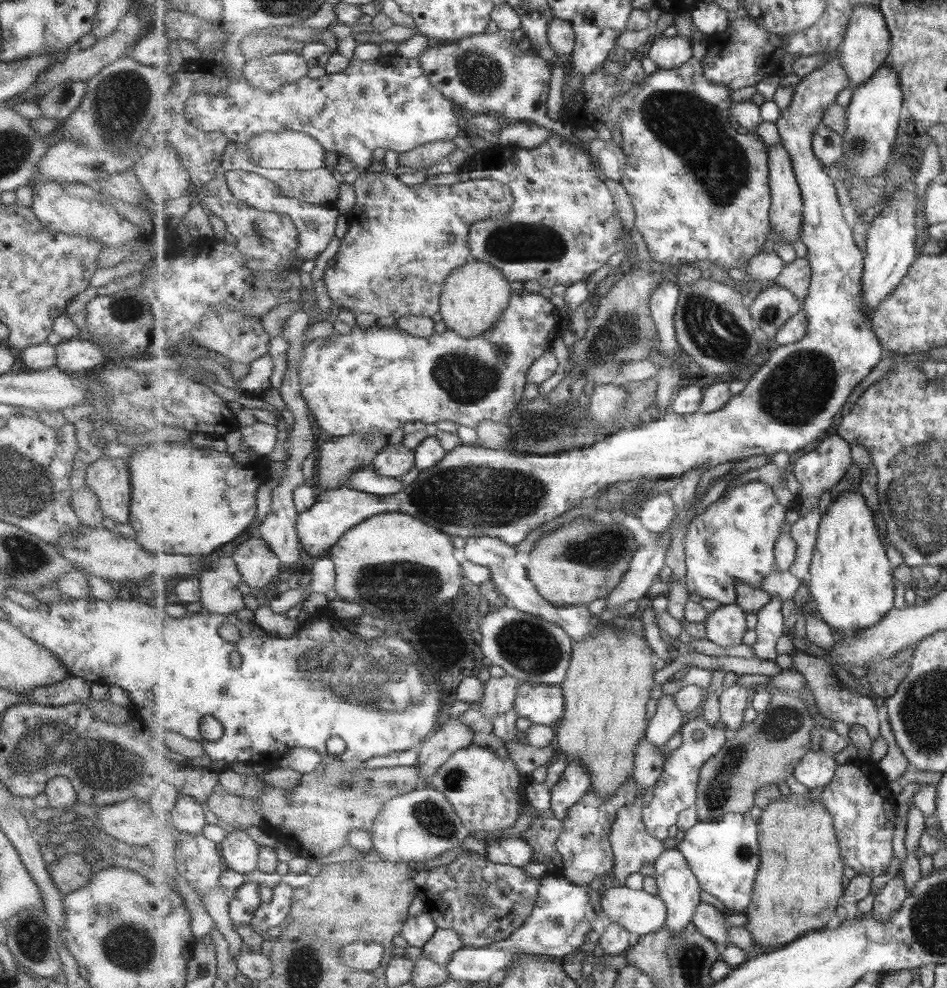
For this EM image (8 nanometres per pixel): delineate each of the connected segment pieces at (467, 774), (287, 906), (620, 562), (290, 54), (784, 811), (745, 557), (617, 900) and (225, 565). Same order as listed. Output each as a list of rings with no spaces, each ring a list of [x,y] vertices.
[[[471,745],[457,751],[432,778],[431,786],[447,796],[462,818],[465,826],[475,835],[488,835],[491,830],[505,830],[511,828],[521,817],[521,808],[527,803],[525,786],[529,778],[521,776],[516,764],[510,756],[496,756],[490,749]]]
[[[290,873],[281,876],[282,879],[272,890],[272,899],[262,902],[256,910],[252,927],[258,932],[267,932],[269,928],[279,927],[288,919],[292,906],[294,906],[294,894],[299,888],[305,888],[313,881],[310,874]]]
[[[587,516],[542,536],[529,553],[526,566],[530,581],[539,594],[558,608],[588,606],[595,600],[607,599],[623,582],[635,553],[640,549],[633,532],[623,525],[618,526],[615,536],[611,534],[611,525]]]
[[[287,51],[247,60],[242,73],[254,85],[273,92],[282,84],[297,83],[307,76],[310,66],[301,52]]]
[[[792,794],[789,797],[782,796],[780,800],[771,803],[767,808],[762,811],[759,817],[759,832],[760,832],[760,852],[761,852],[761,868],[755,881],[753,898],[751,904],[744,912],[747,915],[747,922],[744,928],[752,935],[753,942],[757,951],[769,952],[774,951],[788,944],[795,942],[798,938],[805,936],[808,932],[815,932],[816,930],[823,930],[825,927],[834,923],[835,910],[839,906],[839,900],[843,898],[844,891],[846,890],[843,880],[843,864],[842,852],[839,844],[839,839],[836,835],[835,823],[824,802],[811,800],[808,798],[808,794]]]
[[[759,481],[729,486],[717,501],[707,506],[703,514],[695,516],[690,524],[686,540],[686,582],[691,594],[727,605],[737,602],[737,582],[761,589],[765,578],[776,570],[776,544],[782,530],[786,530],[783,524],[787,524],[787,506],[777,500],[772,486]]]
[[[627,886],[609,887],[601,895],[598,909],[602,909],[611,923],[622,924],[629,932],[646,934],[657,932],[666,924],[668,908],[663,899],[645,889],[634,890]]]
[[[231,557],[221,558],[212,563],[209,570],[200,576],[201,581],[201,601],[203,611],[223,615],[227,619],[233,619],[239,610],[245,609],[243,594],[237,590],[237,586],[243,582],[243,577],[237,568],[237,563]]]

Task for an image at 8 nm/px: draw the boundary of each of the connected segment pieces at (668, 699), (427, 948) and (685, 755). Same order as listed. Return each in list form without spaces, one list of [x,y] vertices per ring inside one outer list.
[[[674,694],[661,696],[657,703],[657,711],[649,721],[646,738],[660,749],[665,746],[681,727],[686,724],[688,717],[685,716],[674,701]]]
[[[438,928],[435,936],[424,946],[423,951],[433,962],[447,966],[454,959],[455,953],[464,947],[458,932],[450,928]]]
[[[713,725],[708,727],[700,740],[693,740],[692,735],[683,734],[679,748],[666,754],[664,771],[654,786],[652,801],[643,809],[644,823],[648,831],[661,842],[665,842],[667,838],[675,834],[680,814],[696,806],[701,769],[712,756],[723,748],[731,733],[722,725]]]

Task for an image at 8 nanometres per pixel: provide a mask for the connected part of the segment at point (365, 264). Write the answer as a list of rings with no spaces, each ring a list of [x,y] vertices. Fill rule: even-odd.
[[[387,170],[379,173],[365,173],[360,176],[354,183],[354,190],[356,192],[357,208],[361,210],[359,214],[359,224],[363,226],[363,230],[353,232],[349,230],[349,234],[345,236],[345,240],[341,241],[341,252],[337,254],[337,264],[332,267],[328,266],[323,275],[324,283],[326,284],[326,292],[332,299],[332,302],[338,306],[340,310],[349,310],[351,313],[359,316],[361,312],[365,314],[374,314],[377,319],[381,318],[395,318],[400,319],[409,314],[415,316],[425,316],[433,318],[437,312],[440,312],[442,307],[442,294],[446,286],[446,280],[450,278],[456,268],[461,268],[466,264],[476,261],[473,257],[469,239],[470,226],[477,221],[485,219],[502,219],[510,215],[512,204],[514,203],[514,194],[507,184],[501,184],[497,180],[469,180],[467,182],[459,182],[451,186],[437,186],[437,184],[403,184],[395,174],[390,174]]]

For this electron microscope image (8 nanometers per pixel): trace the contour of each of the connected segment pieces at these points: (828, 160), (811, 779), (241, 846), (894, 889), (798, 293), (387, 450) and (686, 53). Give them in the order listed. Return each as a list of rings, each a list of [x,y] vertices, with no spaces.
[[[825,124],[814,133],[813,145],[815,155],[822,160],[827,172],[831,166],[841,163],[841,157],[845,155],[844,138]]]
[[[809,751],[795,767],[794,778],[809,790],[826,787],[835,776],[838,763],[824,752]]]
[[[234,829],[219,846],[227,868],[241,874],[258,870],[260,846],[247,832]]]
[[[895,876],[879,889],[871,910],[877,920],[889,920],[900,910],[909,896],[904,877]]]
[[[804,257],[787,264],[775,283],[790,290],[799,302],[804,303],[809,296],[812,276],[812,263]]]
[[[403,443],[382,446],[373,465],[380,475],[399,479],[416,466],[414,456],[414,449],[407,448]]]
[[[675,32],[659,35],[648,50],[658,69],[673,70],[693,58],[692,41],[678,36]]]

